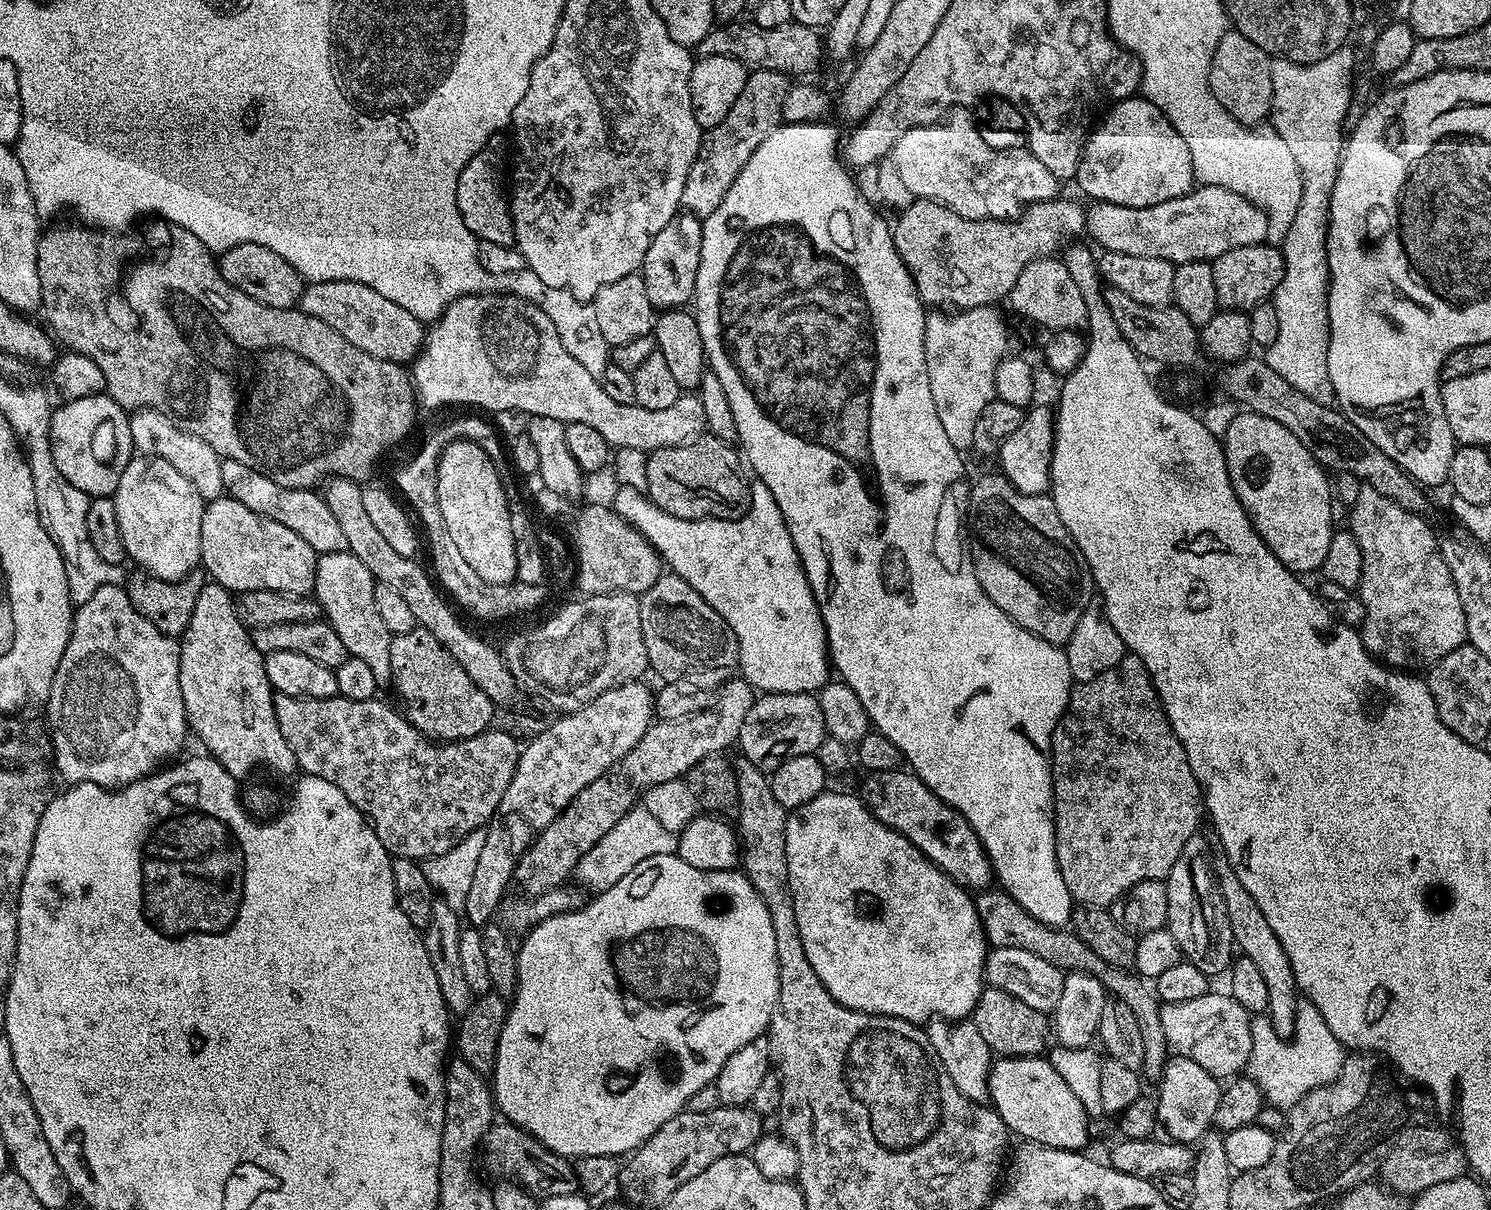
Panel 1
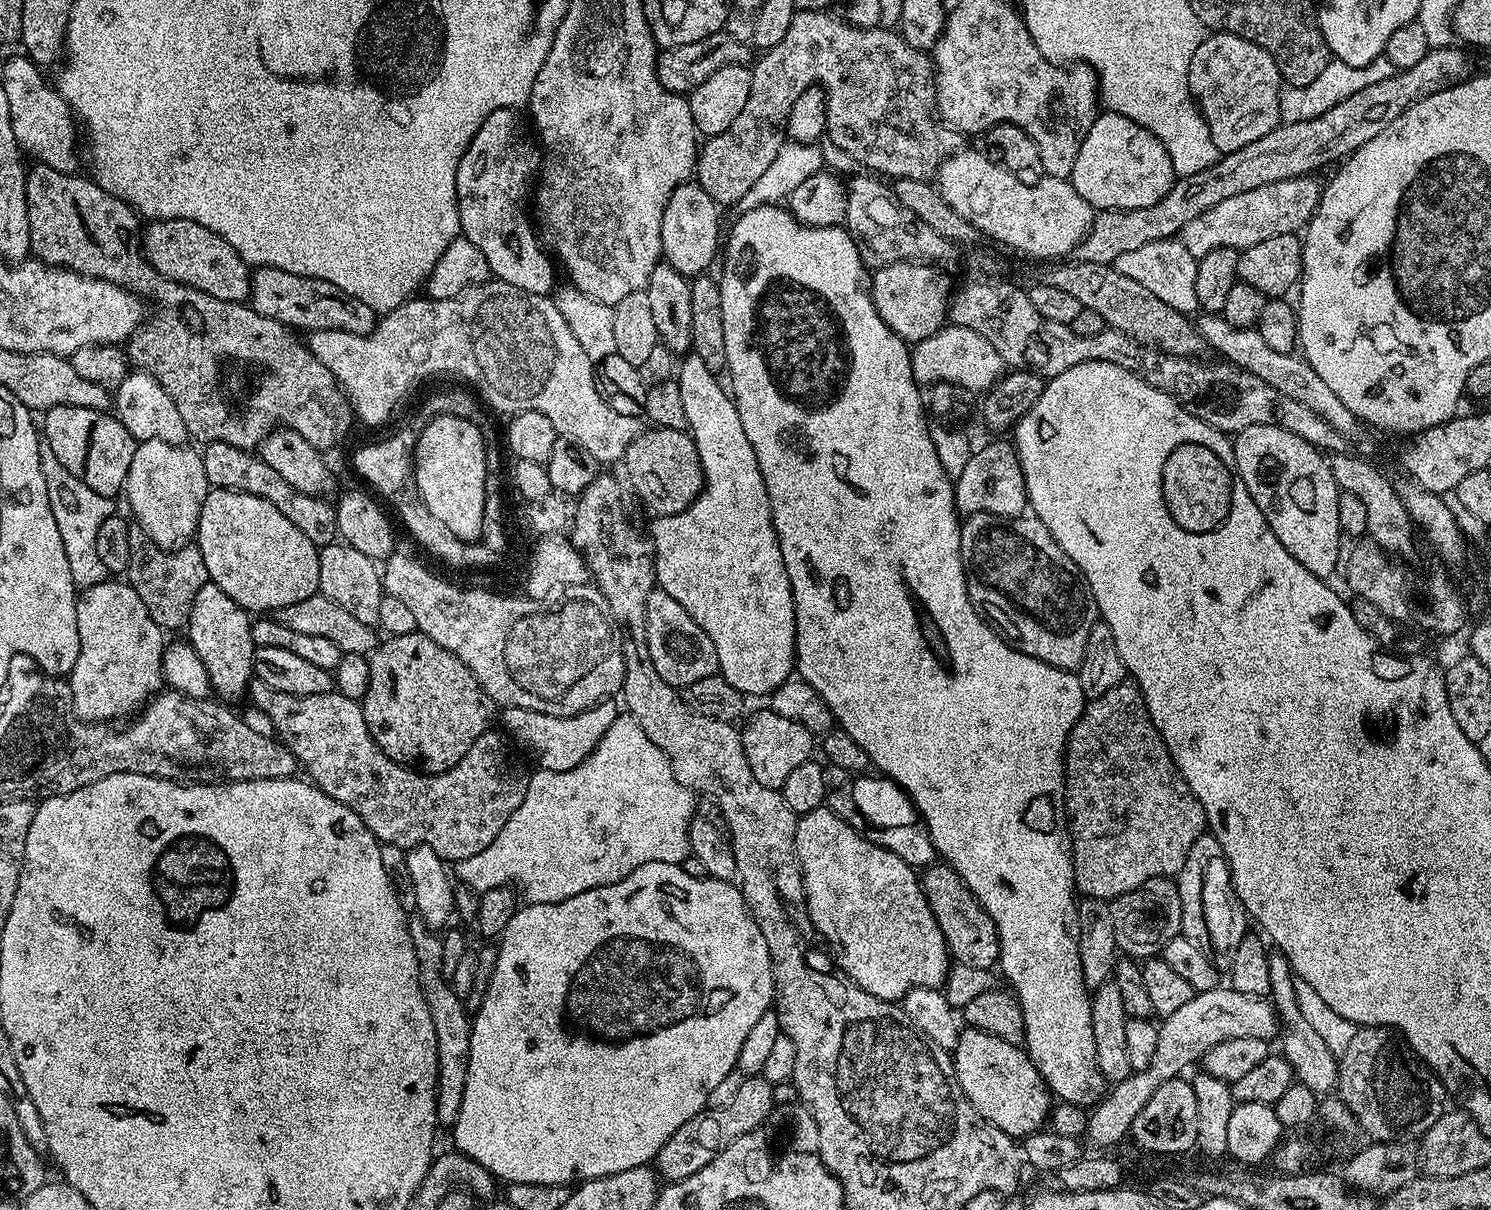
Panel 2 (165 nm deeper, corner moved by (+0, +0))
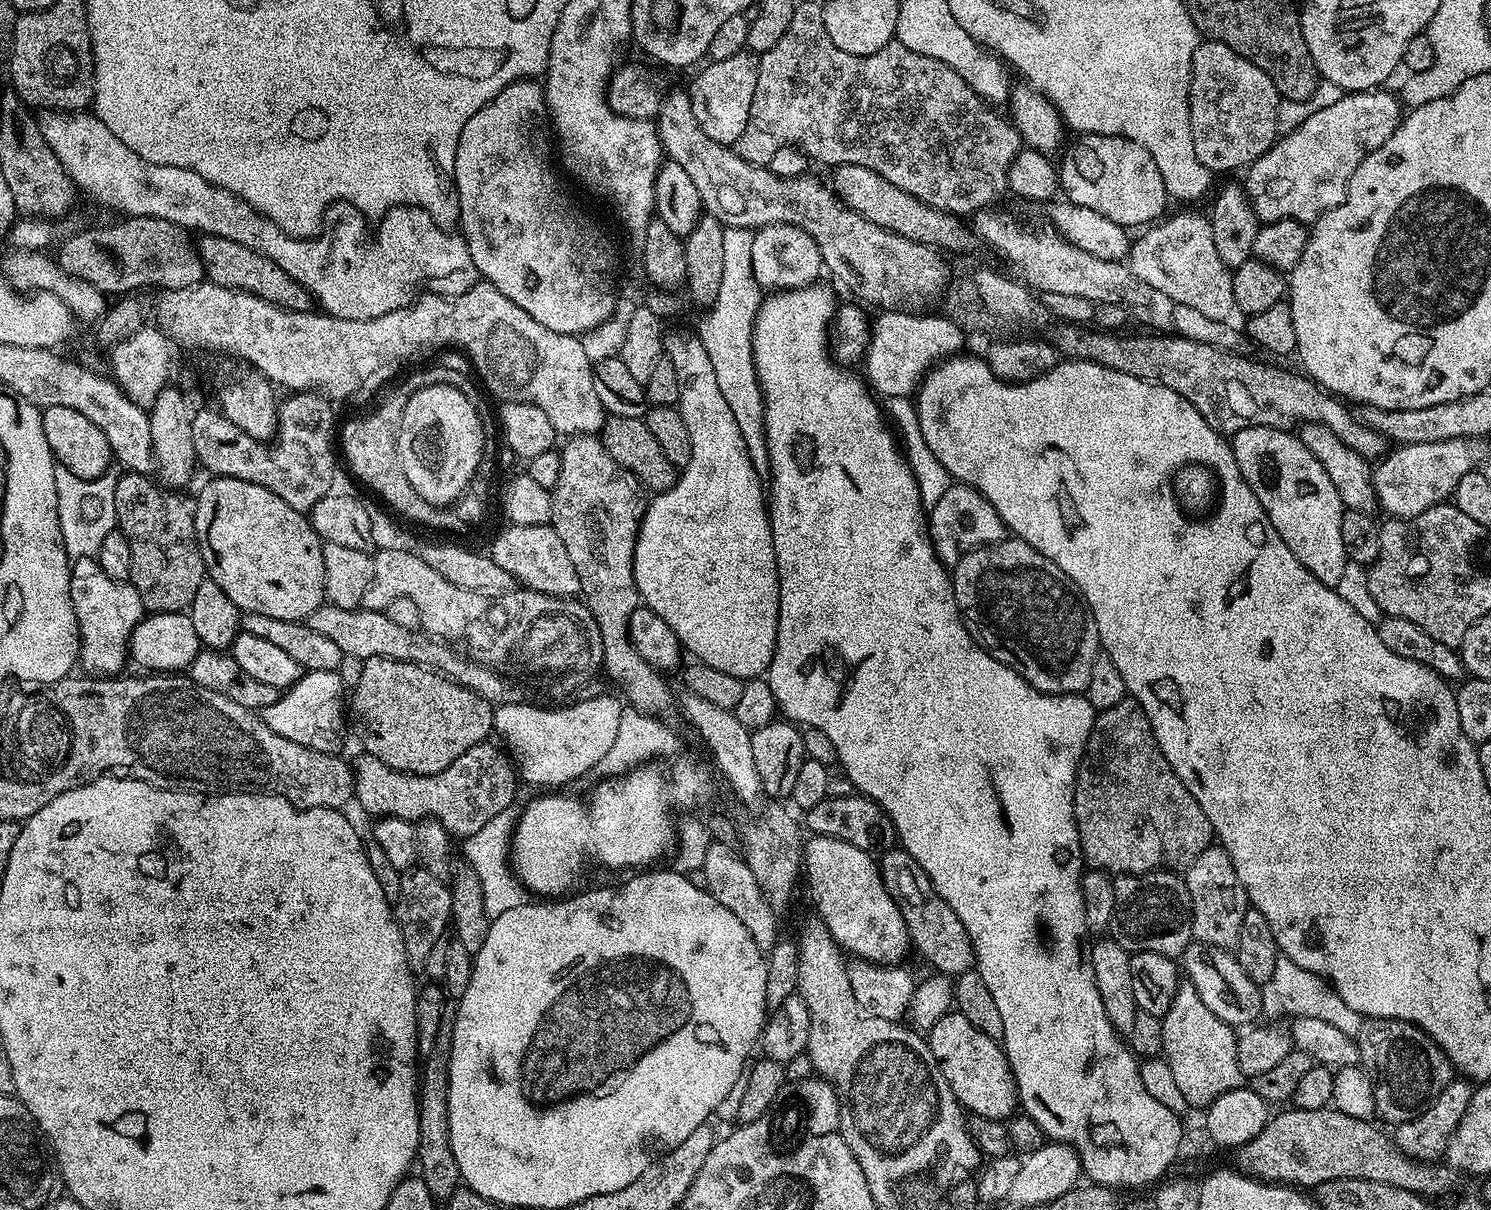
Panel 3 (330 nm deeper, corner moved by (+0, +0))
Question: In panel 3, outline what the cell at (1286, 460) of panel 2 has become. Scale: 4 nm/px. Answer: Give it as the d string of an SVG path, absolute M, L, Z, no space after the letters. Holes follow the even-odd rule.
M1250 426L1246 430L1238 430L1231 437L1230 443L1242 478L1248 483L1250 490L1254 490L1258 502L1262 502L1262 510L1266 510L1270 526L1274 526L1282 542L1290 546L1290 554L1294 554L1294 558L1298 558L1298 562L1302 562L1302 566L1306 566L1306 570L1310 570L1310 574L1314 574L1318 582L1335 588L1341 581L1343 568L1349 562L1341 537L1345 507L1342 498L1338 498L1338 490L1334 490L1334 482L1330 482L1318 458L1314 458L1314 454L1310 454L1310 450L1302 446L1299 435L1282 428Z

